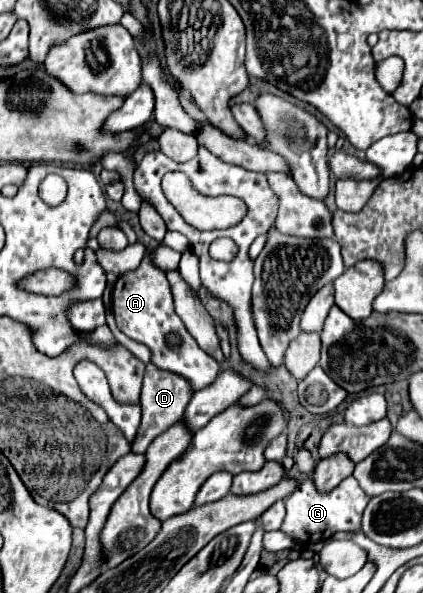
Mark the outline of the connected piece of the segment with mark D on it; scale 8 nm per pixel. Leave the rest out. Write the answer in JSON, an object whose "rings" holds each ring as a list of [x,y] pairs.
{"rings":[[[149,363],[145,367],[145,379],[143,379],[143,391],[141,391],[141,407],[143,407],[143,419],[137,431],[137,437],[131,443],[131,453],[145,453],[149,443],[159,437],[161,433],[165,433],[169,427],[173,427],[177,423],[177,419],[181,421],[183,413],[185,413],[185,405],[189,403],[189,397],[193,395],[193,391],[189,389],[189,385],[181,379],[175,377],[173,373],[165,373],[161,369],[157,369],[153,363]]]}

